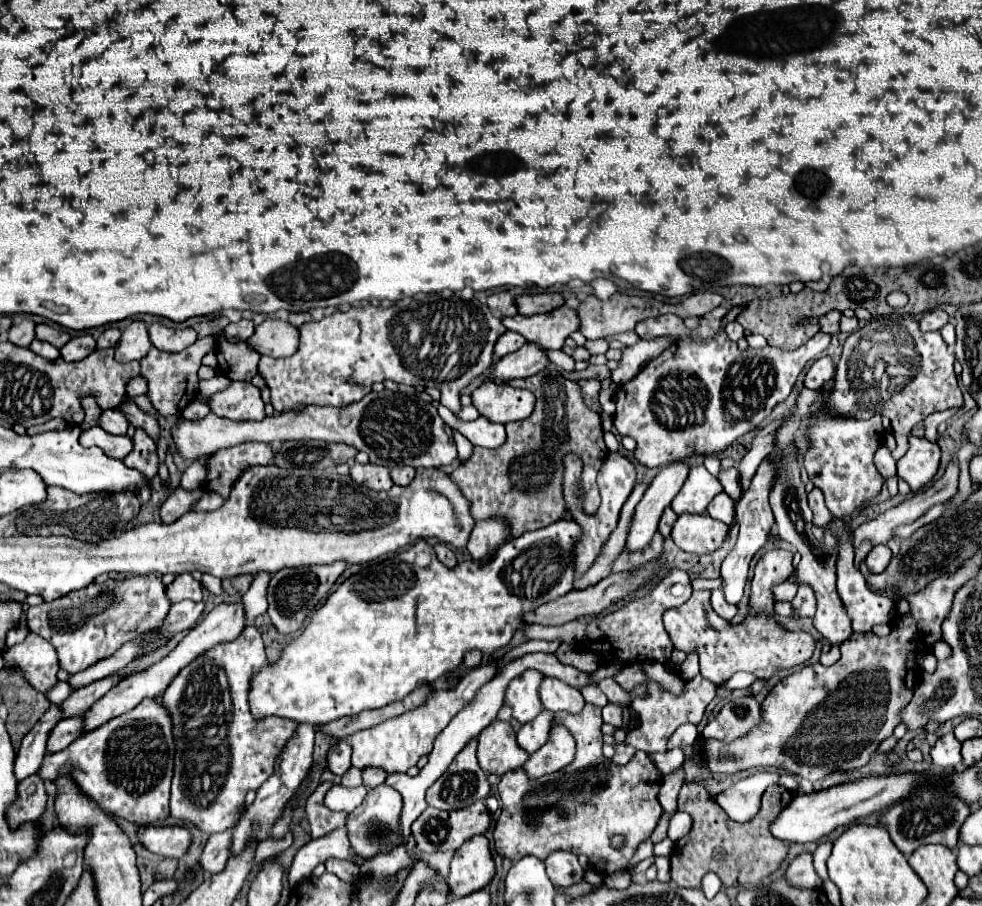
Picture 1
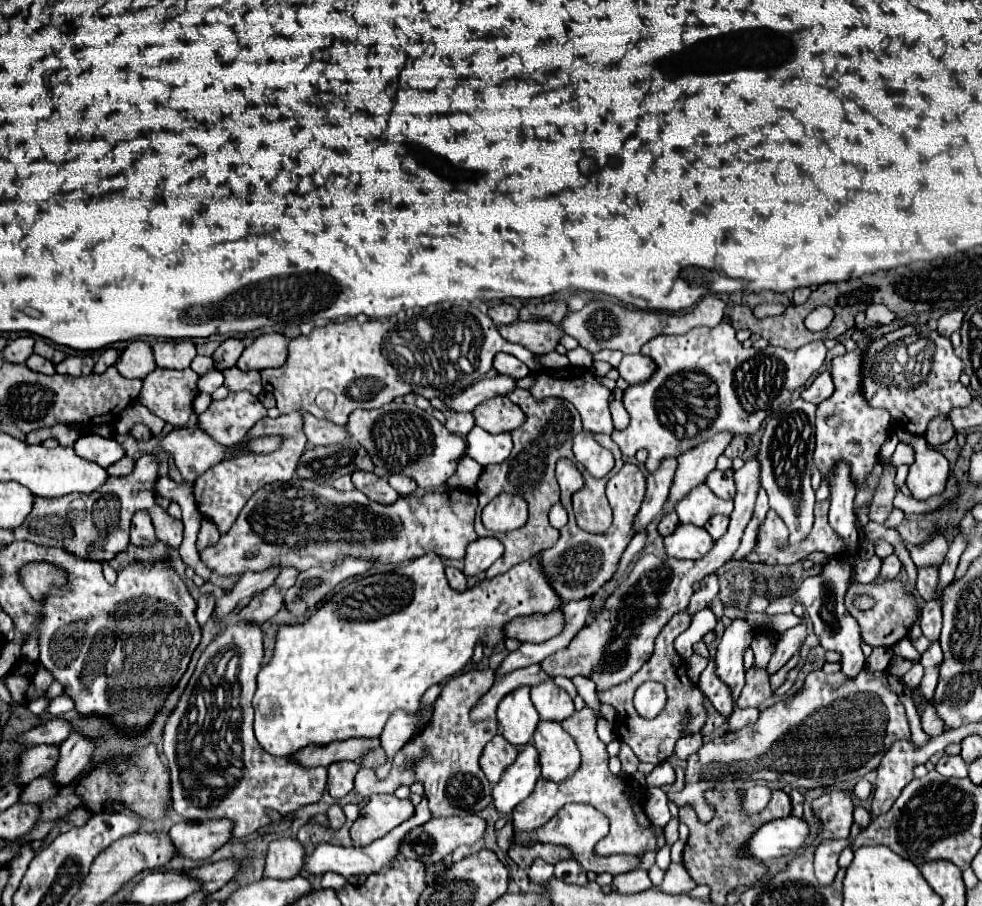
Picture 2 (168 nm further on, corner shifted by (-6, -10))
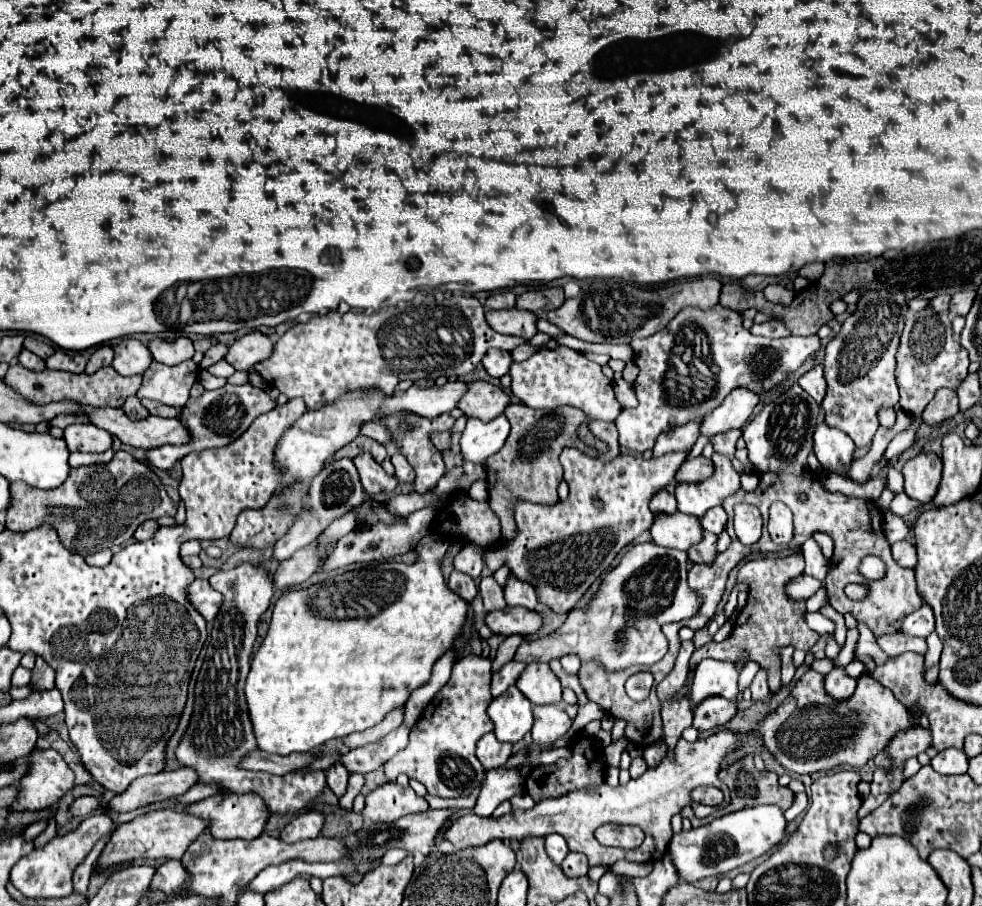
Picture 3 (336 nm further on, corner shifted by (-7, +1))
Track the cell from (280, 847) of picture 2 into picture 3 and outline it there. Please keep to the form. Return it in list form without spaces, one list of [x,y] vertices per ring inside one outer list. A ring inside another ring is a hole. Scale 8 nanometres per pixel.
[[[308,811],[302,815],[296,815],[280,833],[280,839],[286,843],[296,843],[302,839],[314,839],[320,835],[324,823],[324,815],[316,811]]]

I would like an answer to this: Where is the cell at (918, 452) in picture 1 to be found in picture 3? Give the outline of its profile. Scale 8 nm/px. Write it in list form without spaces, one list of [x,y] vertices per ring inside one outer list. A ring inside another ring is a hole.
[[[920,451],[916,457],[906,461],[902,475],[904,475],[904,491],[912,499],[928,503],[936,495],[942,479],[942,459],[936,453]]]

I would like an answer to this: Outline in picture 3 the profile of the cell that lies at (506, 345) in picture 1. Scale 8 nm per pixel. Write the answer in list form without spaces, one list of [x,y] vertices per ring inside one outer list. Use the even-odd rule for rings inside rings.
[[[492,349],[492,351],[488,351],[488,355],[484,355],[482,365],[492,377],[502,377],[510,371],[512,355],[504,349]]]

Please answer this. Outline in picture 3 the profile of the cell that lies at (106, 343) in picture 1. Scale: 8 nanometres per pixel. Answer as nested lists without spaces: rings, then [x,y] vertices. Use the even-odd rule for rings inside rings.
[[[102,345],[100,349],[96,349],[96,351],[92,353],[92,357],[90,357],[88,365],[86,365],[86,373],[94,373],[96,369],[110,365],[110,363],[112,363],[112,357],[114,357],[114,353],[112,353],[112,347],[108,347],[108,345]]]

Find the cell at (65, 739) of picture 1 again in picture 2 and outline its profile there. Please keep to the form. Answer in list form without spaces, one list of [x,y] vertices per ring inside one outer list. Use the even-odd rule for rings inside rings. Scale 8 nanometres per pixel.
[[[31,746],[27,752],[19,756],[15,782],[19,782],[19,786],[25,786],[39,776],[47,776],[57,764],[57,760],[59,760],[57,746]]]

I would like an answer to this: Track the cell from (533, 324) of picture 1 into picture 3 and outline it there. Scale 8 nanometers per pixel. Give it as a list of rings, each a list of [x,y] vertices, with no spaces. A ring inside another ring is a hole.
[[[516,307],[502,311],[486,311],[486,319],[494,331],[504,335],[516,335],[526,341],[530,341],[538,333],[538,317],[532,311],[520,311]]]

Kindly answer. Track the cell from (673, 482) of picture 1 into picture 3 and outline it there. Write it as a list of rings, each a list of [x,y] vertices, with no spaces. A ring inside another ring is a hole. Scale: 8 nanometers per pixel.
[[[744,389],[732,391],[732,395],[728,395],[728,399],[724,399],[724,403],[716,407],[716,411],[708,415],[708,419],[702,421],[700,435],[712,439],[718,433],[740,429],[748,421],[758,401],[760,401],[758,395],[752,395],[752,391],[744,391]]]

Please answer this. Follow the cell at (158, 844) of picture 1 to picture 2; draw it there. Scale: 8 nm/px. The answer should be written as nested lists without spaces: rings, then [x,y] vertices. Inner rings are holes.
[[[213,818],[211,822],[179,822],[169,830],[169,836],[173,838],[179,856],[205,860],[233,838],[231,828],[233,822],[229,818]]]

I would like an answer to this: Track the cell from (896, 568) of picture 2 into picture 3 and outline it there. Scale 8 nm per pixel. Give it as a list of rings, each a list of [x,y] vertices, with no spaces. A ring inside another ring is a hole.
[[[900,541],[892,545],[892,557],[900,567],[914,567],[916,565],[916,547],[908,541]]]

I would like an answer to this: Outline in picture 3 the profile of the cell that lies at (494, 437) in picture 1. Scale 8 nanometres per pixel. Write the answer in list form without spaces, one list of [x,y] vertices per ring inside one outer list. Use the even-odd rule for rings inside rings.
[[[506,415],[496,417],[492,423],[480,419],[468,419],[468,425],[462,433],[460,447],[464,459],[482,465],[490,455],[498,453],[510,435],[510,423]]]

